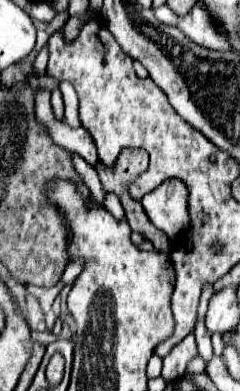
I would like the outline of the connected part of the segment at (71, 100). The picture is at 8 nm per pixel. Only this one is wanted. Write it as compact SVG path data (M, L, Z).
M61 82L59 84L59 90L62 92L66 124L70 124L72 128L78 128L80 126L80 120L78 120L78 110L76 110L78 108L77 93L69 82Z

